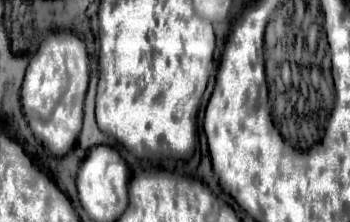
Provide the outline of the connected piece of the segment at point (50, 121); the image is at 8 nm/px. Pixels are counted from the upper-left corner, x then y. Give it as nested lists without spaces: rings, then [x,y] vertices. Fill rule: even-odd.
[[[52,32],[28,64],[22,84],[22,110],[32,134],[54,154],[66,156],[82,130],[84,96],[88,90],[88,52],[74,32]]]

